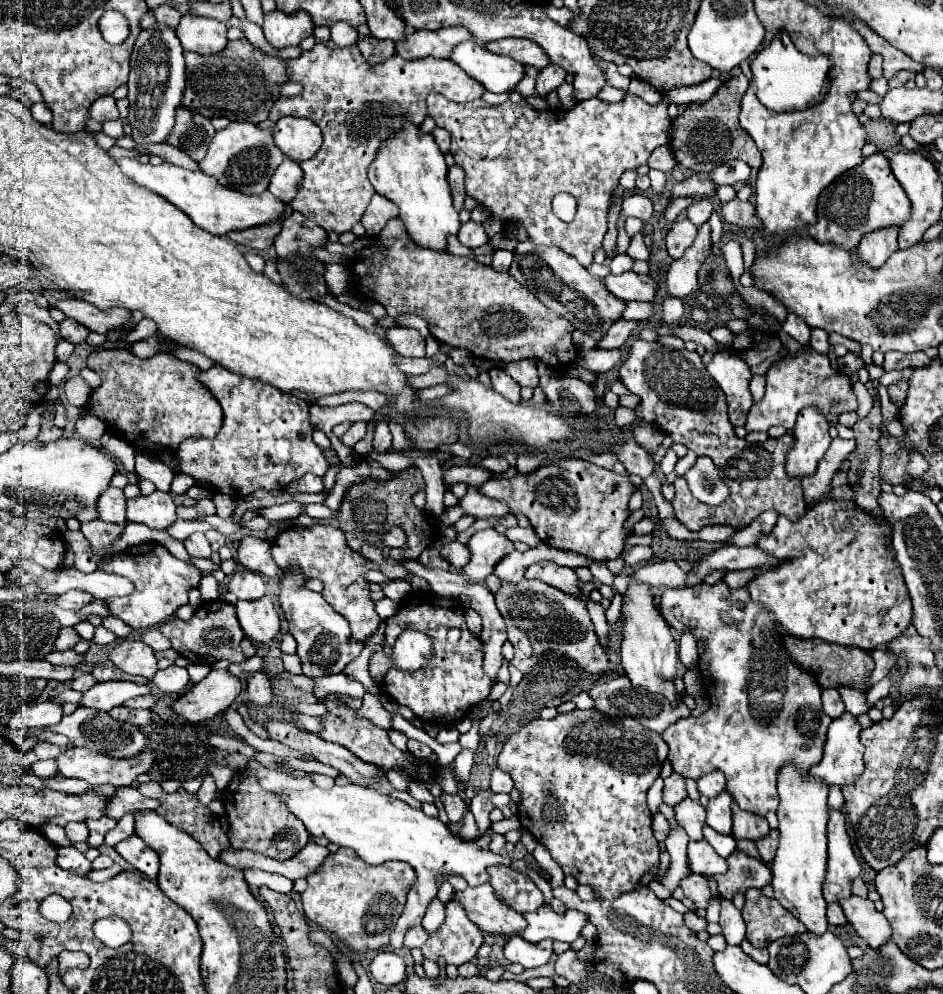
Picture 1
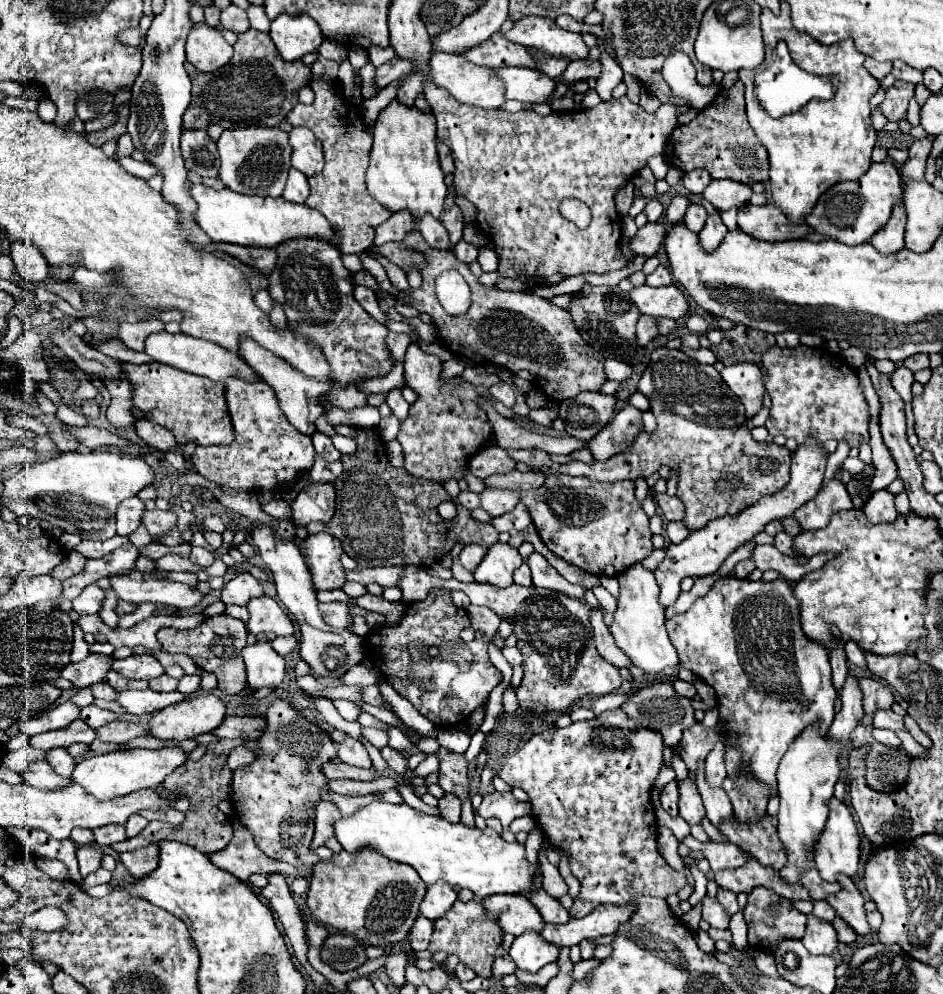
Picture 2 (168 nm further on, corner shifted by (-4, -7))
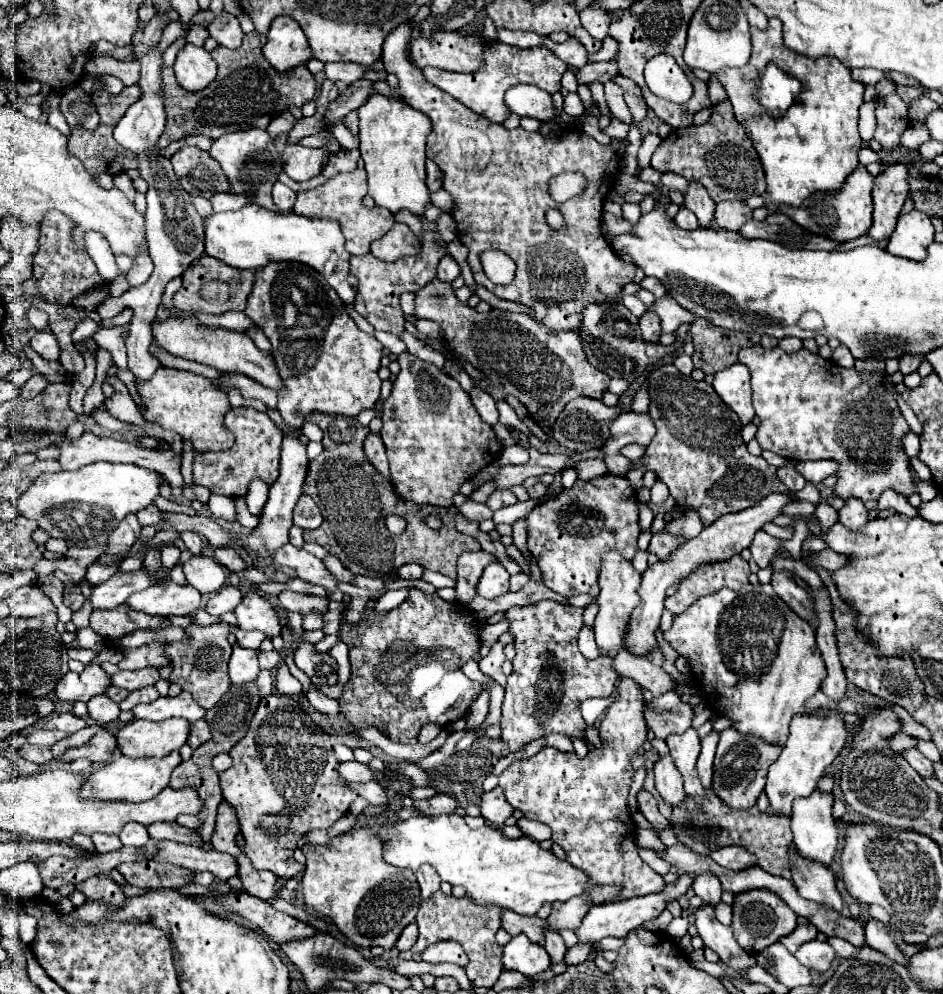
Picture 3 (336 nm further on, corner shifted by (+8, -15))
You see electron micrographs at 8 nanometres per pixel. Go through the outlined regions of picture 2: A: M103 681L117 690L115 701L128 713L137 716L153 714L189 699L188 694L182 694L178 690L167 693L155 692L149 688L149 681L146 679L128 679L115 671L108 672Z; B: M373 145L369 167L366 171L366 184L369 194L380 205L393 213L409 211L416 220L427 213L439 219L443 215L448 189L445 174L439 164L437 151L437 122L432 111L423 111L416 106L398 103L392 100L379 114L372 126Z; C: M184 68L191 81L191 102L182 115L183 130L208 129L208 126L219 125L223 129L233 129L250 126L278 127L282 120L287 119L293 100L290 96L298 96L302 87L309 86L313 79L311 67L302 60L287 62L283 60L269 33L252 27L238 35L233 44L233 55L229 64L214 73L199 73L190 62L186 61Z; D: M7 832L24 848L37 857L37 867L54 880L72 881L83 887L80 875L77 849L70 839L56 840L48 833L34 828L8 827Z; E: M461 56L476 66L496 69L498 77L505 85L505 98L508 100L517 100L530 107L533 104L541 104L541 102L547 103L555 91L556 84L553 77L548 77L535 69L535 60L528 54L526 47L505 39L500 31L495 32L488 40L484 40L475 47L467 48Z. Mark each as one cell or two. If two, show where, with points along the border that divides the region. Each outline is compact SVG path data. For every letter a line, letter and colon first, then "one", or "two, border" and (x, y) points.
A: two, border (148, 688), (129, 688), (117, 692)
B: one
C: one
D: two, border (37, 857), (59, 859), (66, 866), (67, 878)
E: two, border (496, 69), (500, 66), (524, 66), (534, 69)

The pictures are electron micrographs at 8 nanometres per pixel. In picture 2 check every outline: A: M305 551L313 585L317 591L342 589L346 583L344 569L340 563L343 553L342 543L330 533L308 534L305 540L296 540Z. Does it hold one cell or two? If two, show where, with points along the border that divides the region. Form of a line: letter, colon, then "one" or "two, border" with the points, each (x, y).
A: one

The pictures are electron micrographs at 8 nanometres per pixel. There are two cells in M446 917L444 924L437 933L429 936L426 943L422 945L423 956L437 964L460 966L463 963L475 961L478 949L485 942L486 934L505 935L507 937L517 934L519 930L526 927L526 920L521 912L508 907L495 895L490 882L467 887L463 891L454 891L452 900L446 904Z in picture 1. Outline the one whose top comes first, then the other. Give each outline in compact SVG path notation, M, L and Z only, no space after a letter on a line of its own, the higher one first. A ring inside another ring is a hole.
M490 882L475 887L469 886L463 891L454 891L452 900L460 903L468 919L485 935L509 937L526 927L527 923L521 912L500 901Z
M454 900L446 904L444 924L422 945L423 956L437 964L460 966L475 961L478 949L485 942L484 932L472 923Z

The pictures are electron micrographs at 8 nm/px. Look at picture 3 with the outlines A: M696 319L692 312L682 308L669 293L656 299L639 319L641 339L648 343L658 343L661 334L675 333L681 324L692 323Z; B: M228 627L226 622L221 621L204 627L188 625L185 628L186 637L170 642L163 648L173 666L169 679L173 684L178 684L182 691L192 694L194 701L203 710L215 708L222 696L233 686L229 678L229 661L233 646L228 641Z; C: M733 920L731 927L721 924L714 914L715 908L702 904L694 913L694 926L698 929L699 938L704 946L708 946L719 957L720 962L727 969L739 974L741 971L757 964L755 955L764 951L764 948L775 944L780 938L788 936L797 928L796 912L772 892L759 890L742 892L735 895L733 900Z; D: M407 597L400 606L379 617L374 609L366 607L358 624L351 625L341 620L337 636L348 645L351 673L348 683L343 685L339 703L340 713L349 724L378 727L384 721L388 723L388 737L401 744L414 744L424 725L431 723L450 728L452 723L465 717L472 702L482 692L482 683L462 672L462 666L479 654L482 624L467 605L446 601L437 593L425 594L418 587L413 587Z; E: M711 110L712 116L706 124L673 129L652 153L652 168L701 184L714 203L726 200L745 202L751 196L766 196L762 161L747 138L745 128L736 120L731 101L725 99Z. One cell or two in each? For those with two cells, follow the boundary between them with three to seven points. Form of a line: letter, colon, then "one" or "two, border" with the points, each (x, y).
A: two, border (646, 313), (652, 312), (659, 318), (662, 333)
B: one
C: two, border (731, 927), (732, 935), (737, 943), (745, 951), (754, 955)
D: one
E: one

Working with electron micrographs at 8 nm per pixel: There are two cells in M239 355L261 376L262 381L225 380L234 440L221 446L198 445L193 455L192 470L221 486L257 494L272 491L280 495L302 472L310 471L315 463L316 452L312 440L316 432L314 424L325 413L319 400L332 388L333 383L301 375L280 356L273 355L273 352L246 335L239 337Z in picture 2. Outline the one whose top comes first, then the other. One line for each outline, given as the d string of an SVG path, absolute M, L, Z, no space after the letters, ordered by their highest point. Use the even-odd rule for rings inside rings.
M241 335L239 337L239 355L247 364L260 375L262 381L266 382L273 388L276 398L278 398L280 409L286 415L287 420L295 426L300 433L308 436L313 436L316 432L315 420L322 413L325 413L323 405L320 404L320 396L328 392L332 388L333 383L329 380L319 381L309 379L306 375L301 375L296 368L285 363L278 355L273 355L273 352L266 350L252 340L249 336Z
M229 378L225 380L225 396L234 427L234 440L221 446L198 445L193 455L192 470L221 486L257 494L264 491L282 494L315 463L312 437L300 433L287 420L273 388L264 381L250 383Z

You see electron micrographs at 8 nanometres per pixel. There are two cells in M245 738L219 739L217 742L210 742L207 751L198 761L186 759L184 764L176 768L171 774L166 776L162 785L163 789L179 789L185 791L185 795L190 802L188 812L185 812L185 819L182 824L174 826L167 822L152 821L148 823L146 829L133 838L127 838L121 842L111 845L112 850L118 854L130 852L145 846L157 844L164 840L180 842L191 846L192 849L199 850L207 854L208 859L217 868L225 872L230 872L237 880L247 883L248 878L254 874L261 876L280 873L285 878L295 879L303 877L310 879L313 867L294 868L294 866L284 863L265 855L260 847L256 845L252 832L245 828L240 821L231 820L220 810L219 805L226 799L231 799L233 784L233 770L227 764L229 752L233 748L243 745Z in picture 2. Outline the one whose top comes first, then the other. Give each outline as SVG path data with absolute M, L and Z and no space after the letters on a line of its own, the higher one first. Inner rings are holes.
M243 737L219 739L217 742L210 742L207 746L206 754L200 760L192 761L186 759L184 764L181 764L180 767L166 776L162 788L185 791L185 795L190 802L189 810L185 812L185 819L182 821L182 824L174 826L161 821L149 822L146 829L137 834L137 836L112 844L112 850L120 854L145 848L145 846L152 844L159 845L159 842L164 840L180 842L207 855L224 849L233 835L232 820L219 808L222 801L231 799L233 770L230 770L230 767L228 767L227 758L229 752L233 748L243 745L243 742L245 742Z
M235 819L232 823L233 835L229 844L219 852L211 852L211 855L208 855L210 862L217 868L230 872L237 880L244 883L247 883L248 878L254 874L267 876L280 873L285 878L295 879L301 876L310 879L313 867L294 868L288 863L270 858L256 845L249 828L245 828Z

